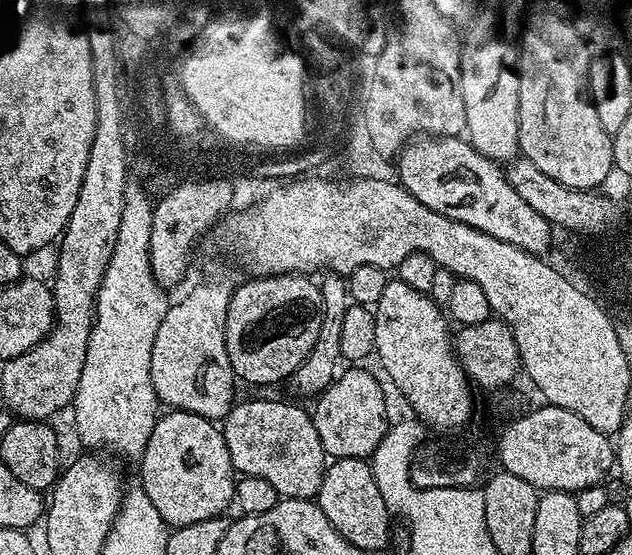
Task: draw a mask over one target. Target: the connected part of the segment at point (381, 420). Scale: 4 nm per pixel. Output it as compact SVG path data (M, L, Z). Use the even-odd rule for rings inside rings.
M353 366L350 372L342 371L340 375L334 379L333 383L316 397L314 408L311 408L313 417L313 425L315 430L319 430L319 442L323 442L323 450L326 457L333 460L342 460L343 458L355 458L356 460L364 460L372 457L373 452L379 446L379 442L383 442L385 433L391 427L391 419L389 420L389 412L385 409L385 392L381 389L381 384L369 372L364 372L364 367Z

